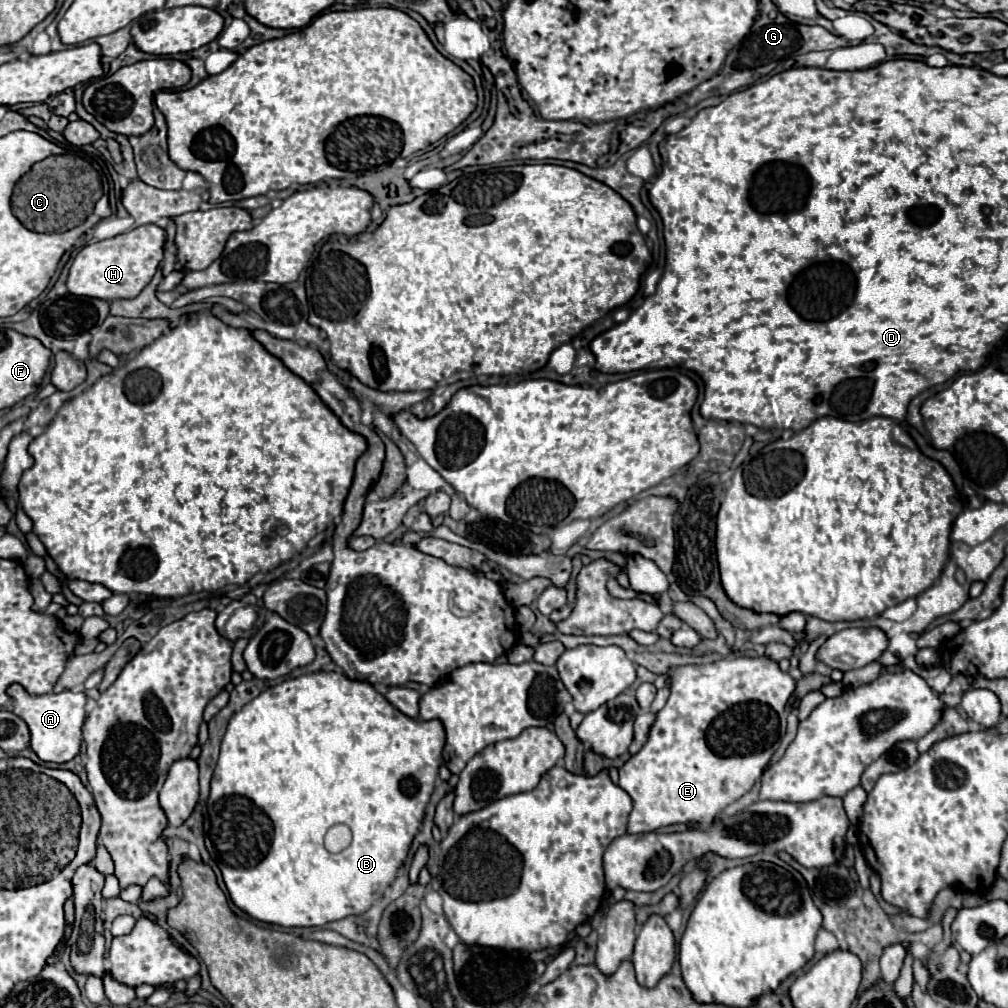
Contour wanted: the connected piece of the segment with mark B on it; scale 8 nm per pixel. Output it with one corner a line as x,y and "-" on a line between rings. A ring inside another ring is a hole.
313,672
299,678
285,680
273,688
261,692
255,700
245,704
239,712
235,712
229,720
227,732
221,742
221,756
217,760
211,794
207,800
209,820
211,820
211,842
215,850
211,850
215,864
219,866
229,896
237,908
247,912
251,918
257,918
267,924
277,924
283,928
325,926
327,922
341,920
347,916
357,916
367,912
375,900
379,900
385,888
395,880
395,874
403,860
407,858
409,846
419,830
423,820
423,810
431,798
433,784
439,770
439,758
445,746
445,730
439,720
413,720
401,714
383,694
379,694
369,682
349,680
341,672
-
241,796
251,800
255,806
235,806
231,798
-
333,824
347,824
353,832
353,842
339,854
329,854
323,848
323,836

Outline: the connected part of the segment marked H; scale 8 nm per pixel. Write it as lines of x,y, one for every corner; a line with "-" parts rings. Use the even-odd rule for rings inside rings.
155,224
139,226
115,238
87,244
71,264
67,276
67,290
75,296
101,298
107,302
119,298
135,298
155,276
157,266
163,260
163,244
165,230

